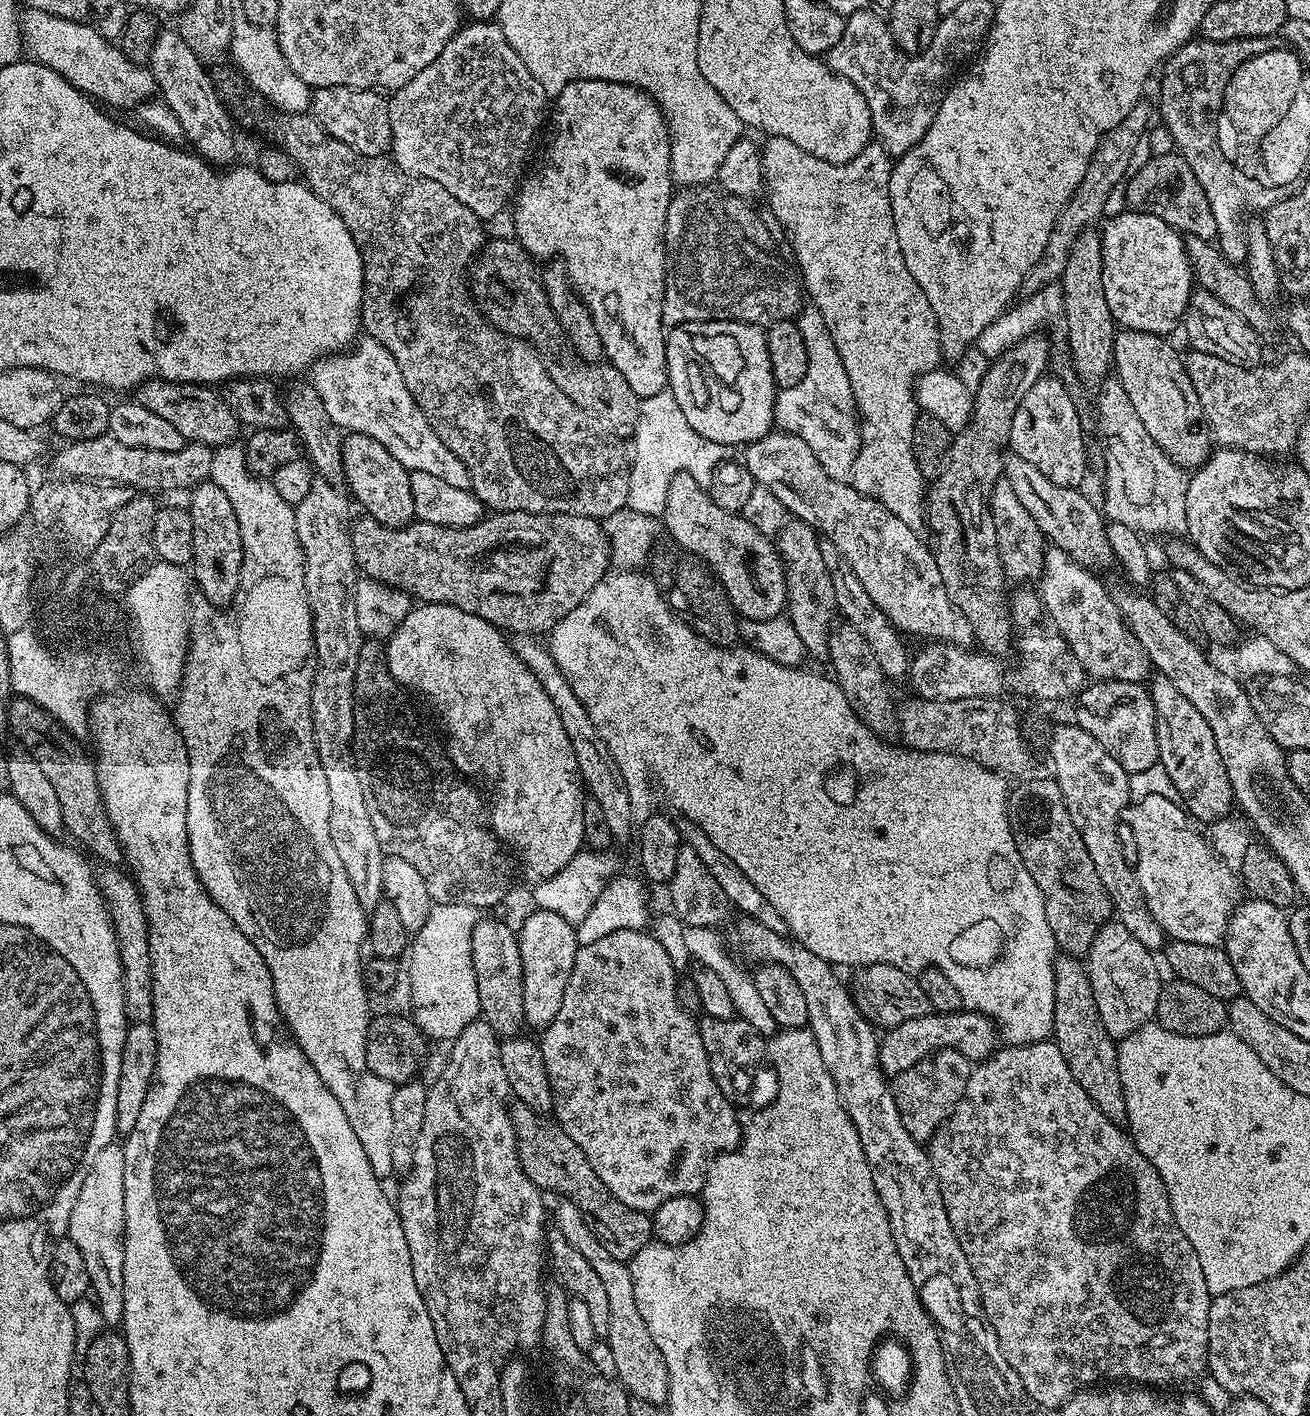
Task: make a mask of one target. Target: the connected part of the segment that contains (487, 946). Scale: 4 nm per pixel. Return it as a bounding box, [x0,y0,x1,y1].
[470,919,525,1037]

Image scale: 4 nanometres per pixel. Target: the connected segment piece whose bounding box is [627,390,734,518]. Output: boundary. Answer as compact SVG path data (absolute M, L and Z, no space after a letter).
M667 390L641 399L630 443L627 507L653 518L663 513L666 490L670 490L670 478L674 474L688 472L697 480L707 482L716 465L729 459L734 452L733 445L710 442L695 432L690 422L686 422L674 394Z

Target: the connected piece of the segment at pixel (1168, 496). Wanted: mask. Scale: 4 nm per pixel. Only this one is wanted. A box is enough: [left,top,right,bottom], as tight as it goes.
[1096,378,1189,538]

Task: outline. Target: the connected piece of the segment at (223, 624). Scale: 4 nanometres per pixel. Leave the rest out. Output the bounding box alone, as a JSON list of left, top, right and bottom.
[174,442,330,943]

